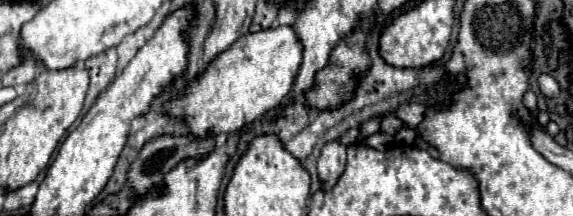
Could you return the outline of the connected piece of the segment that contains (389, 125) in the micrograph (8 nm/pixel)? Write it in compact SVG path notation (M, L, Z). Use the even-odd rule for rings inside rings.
M388 113L388 115L384 115L384 119L382 119L382 123L380 123L380 131L384 131L384 133L388 133L388 135L394 135L398 129L402 129L404 127L404 123L394 115L394 113Z

